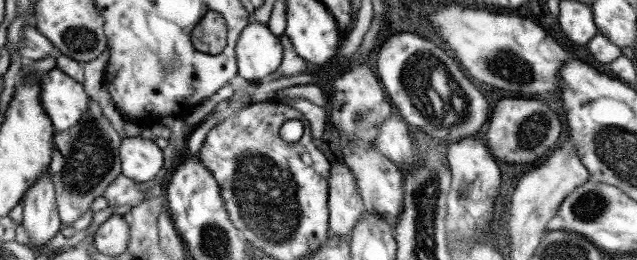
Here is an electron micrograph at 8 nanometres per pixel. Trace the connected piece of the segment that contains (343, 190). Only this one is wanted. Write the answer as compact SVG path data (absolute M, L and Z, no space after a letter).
M332 163L327 177L327 229L348 241L350 230L364 211L355 177L343 163Z

